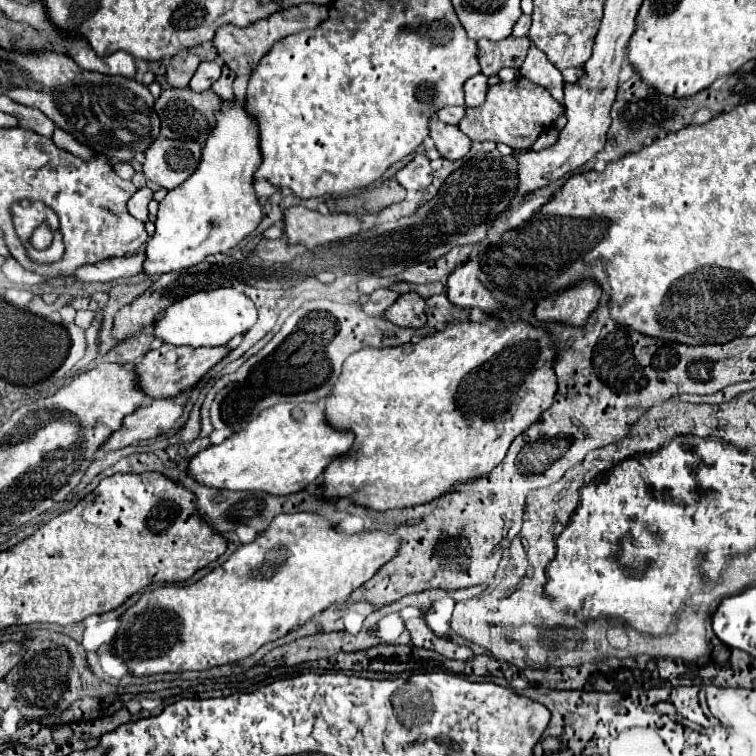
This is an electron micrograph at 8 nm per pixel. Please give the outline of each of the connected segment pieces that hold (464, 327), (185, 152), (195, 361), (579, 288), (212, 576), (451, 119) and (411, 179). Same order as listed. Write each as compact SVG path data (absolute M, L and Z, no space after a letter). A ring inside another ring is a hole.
M488 317L486 323L472 323L472 321L468 321L468 323L452 323L452 325L448 325L444 331L436 331L432 337L424 337L422 341L418 341L418 345L414 345L414 343L406 343L406 345L402 345L402 347L362 349L362 351L358 351L358 353L352 353L352 355L344 361L342 375L340 375L340 379L336 381L332 393L326 397L326 421L328 421L330 427L334 427L334 429L354 433L354 445L352 445L344 455L336 457L336 459L326 467L326 471L322 473L322 479L324 479L324 493L322 493L322 497L324 497L324 499L328 499L328 497L330 497L330 499L342 499L342 497L346 497L346 499L350 499L354 505L362 505L362 507L368 507L368 509L374 509L374 511L388 511L388 509L398 509L398 507L414 507L414 505L430 503L430 501L434 501L434 499L438 499L438 497L444 497L446 493L450 493L450 491L456 489L458 485L462 485L462 483L470 483L470 479L478 479L478 477L482 477L482 475L488 475L498 463L502 463L502 459L504 459L504 455L506 455L510 443L512 443L520 433L524 433L524 431L526 431L526 429L528 429L528 427L530 427L530 425L542 415L542 411L544 411L546 407L552 405L552 401L554 401L554 393L556 393L556 375L554 375L554 369L552 369L552 365L554 365L554 349L552 349L552 341L550 341L550 337L548 337L548 333L546 333L544 329L532 327L532 325L528 325L526 321L508 321L508 323L502 323L502 321L500 321L500 325L502 325L502 327L498 327L498 319L494 319L494 317ZM460 385L462 385L462 409L460 409L458 403L456 403L456 395L458 395L458 387L460 387Z
M158 137L146 151L142 171L152 183L164 189L174 189L196 171L200 155L202 147L196 141Z
M164 343L156 351L148 351L144 359L136 365L136 371L140 375L142 389L154 399L154 397L174 397L174 393L180 393L182 389L194 387L218 361L222 361L228 355L228 345L218 347L178 347ZM172 355L172 359L168 359Z
M582 281L572 289L540 301L534 315L540 321L558 321L570 327L584 327L588 315L598 305L600 295L602 289L594 281Z
M292 513L292 515L278 515L272 525L252 543L238 547L222 565L218 565L214 571L210 571L208 575L204 575L200 581L192 583L192 585L170 585L170 587L158 587L154 591L146 591L132 607L128 607L122 615L120 615L120 627L116 631L116 637L112 641L112 651L124 659L128 671L134 677L146 677L146 675L158 675L158 673L180 673L180 671L204 671L210 667L220 667L226 663L234 663L240 659L250 657L252 653L256 653L264 643L276 641L280 637L284 637L290 629L294 629L296 625L306 623L308 619L312 619L316 613L324 611L326 607L330 607L336 601L344 601L348 599L348 595L358 589L362 583L366 583L386 561L390 561L390 557L396 555L400 545L400 539L392 533L356 533L356 535L340 535L334 531L334 525L318 515L312 513Z
M442 107L438 111L438 119L444 121L444 123L452 123L452 125L458 125L460 119L464 117L466 113L466 107Z
M416 155L406 167L396 173L396 181L408 191L426 189L432 183L432 167L426 155Z

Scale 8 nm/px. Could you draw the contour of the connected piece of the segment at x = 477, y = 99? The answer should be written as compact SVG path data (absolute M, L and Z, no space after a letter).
M482 73L470 77L464 83L464 95L466 95L466 107L476 107L482 105L486 99L486 89L488 89L488 79L482 77Z

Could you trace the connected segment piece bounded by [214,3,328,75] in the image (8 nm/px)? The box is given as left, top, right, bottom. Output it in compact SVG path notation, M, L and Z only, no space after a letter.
M304 3L298 7L290 7L286 11L278 11L262 21L256 21L254 25L248 25L246 29L238 29L234 25L222 25L218 33L214 35L214 45L218 49L218 57L236 73L236 75L250 75L254 65L272 49L272 45L286 35L300 33L304 29L314 29L328 17L328 7L326 5L316 5L316 3Z

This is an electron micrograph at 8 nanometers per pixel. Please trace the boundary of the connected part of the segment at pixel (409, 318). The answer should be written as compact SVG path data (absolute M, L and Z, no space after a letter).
M404 293L398 297L398 301L394 305L390 305L384 311L384 317L398 327L420 329L426 325L424 307L426 307L426 303L418 293Z

